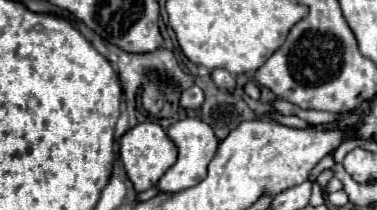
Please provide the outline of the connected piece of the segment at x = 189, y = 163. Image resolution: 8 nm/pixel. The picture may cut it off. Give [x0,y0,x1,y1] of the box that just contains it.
[158,117,220,193]

